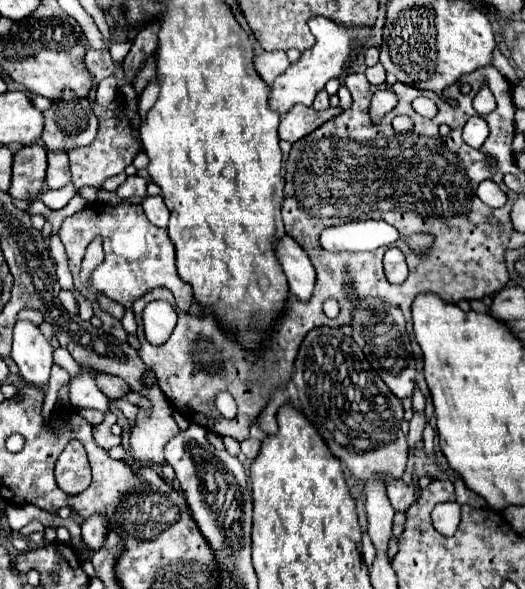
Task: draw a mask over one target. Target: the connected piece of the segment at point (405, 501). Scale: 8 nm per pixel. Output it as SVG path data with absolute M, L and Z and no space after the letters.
M384 478L384 482L386 482L386 490L388 490L388 498L392 502L392 508L396 512L406 512L406 508L412 502L416 502L414 484L406 486L402 480L396 480L396 478Z

